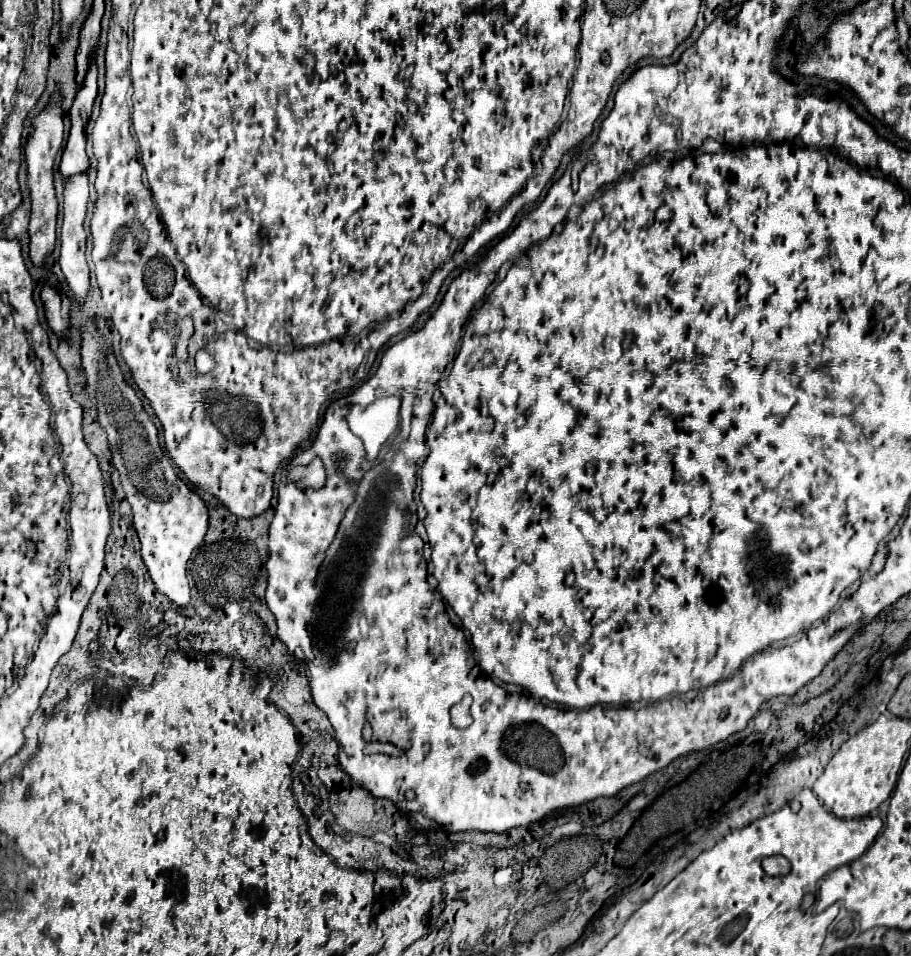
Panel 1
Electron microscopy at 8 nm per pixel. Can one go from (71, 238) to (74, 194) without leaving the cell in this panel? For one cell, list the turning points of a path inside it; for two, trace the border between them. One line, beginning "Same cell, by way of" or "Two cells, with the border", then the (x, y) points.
Same cell, by way of (77, 216)

